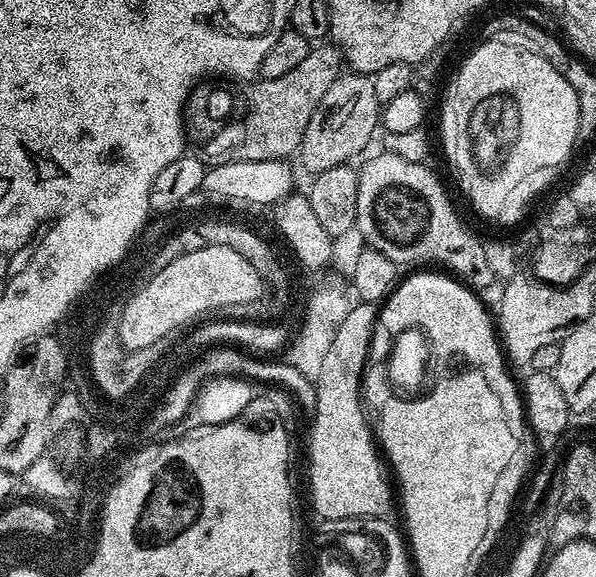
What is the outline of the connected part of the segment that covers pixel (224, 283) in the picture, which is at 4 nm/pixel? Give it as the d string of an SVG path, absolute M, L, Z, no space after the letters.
M207 245L202 249L197 249L194 253L187 253L182 257L177 257L176 260L172 261L170 265L164 267L164 269L160 269L159 271L153 272L150 277L151 285L146 288L145 291L142 291L141 295L138 295L137 299L130 304L130 307L127 307L127 311L121 314L120 320L117 323L117 339L118 342L122 344L128 351L136 351L142 350L145 347L156 346L163 342L162 338L165 335L170 335L173 333L177 327L182 327L185 323L187 325L193 324L195 321L201 320L203 317L201 315L206 315L209 311L218 311L221 307L226 307L226 309L233 309L236 305L240 305L241 303L257 303L259 300L263 298L262 295L262 286L264 286L264 280L262 274L258 272L256 269L252 269L252 265L247 259L244 257L240 257L240 253L236 253L236 249L228 249L224 245Z

